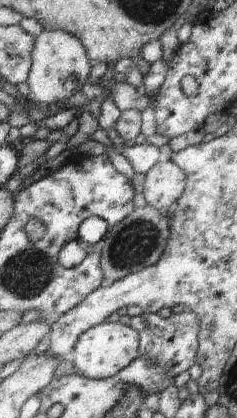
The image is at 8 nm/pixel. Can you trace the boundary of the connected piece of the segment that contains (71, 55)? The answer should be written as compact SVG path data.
M43 29L36 37L32 59L30 78L26 81L29 87L28 101L51 107L57 101L73 97L83 85L91 83L91 69L95 63L90 60L83 43L67 31Z

